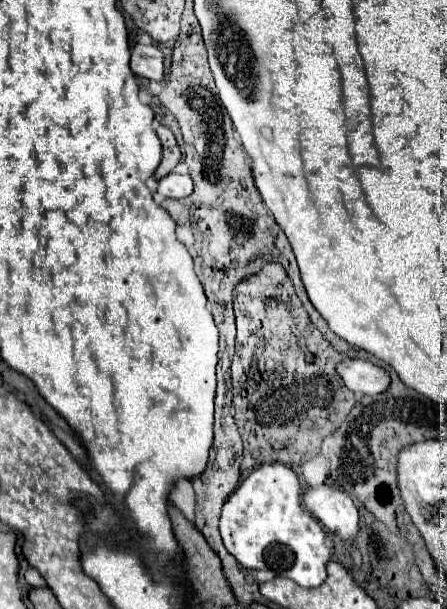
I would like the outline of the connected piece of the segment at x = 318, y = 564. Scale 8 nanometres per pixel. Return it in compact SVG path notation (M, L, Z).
M264 464L240 482L222 508L220 534L226 550L248 570L268 568L302 588L316 588L326 580L326 562L332 550L326 546L320 522L302 504L302 486L296 472L284 464Z

